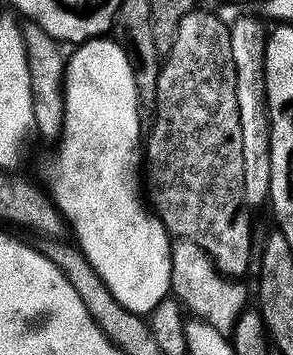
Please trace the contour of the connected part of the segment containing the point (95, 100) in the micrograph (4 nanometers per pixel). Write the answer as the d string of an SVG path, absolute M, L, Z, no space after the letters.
M113 38L88 39L71 51L66 60L62 138L56 143L58 156L46 167L45 186L66 219L69 234L74 234L73 242L100 273L112 297L132 314L146 317L171 294L172 236L144 198L144 151L140 146L144 127L138 121L136 76L124 49Z

